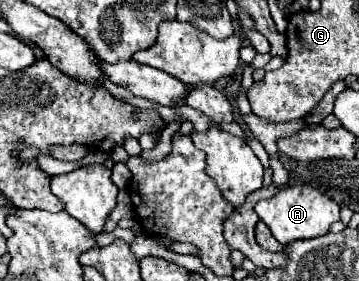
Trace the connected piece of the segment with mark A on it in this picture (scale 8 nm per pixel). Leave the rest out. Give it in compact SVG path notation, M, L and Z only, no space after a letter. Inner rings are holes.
M296 185L296 187L286 187L272 199L260 201L256 207L256 213L260 221L268 225L272 235L282 243L288 245L298 239L312 239L328 233L330 225L340 219L340 205L320 193L318 189L312 189L308 185Z

